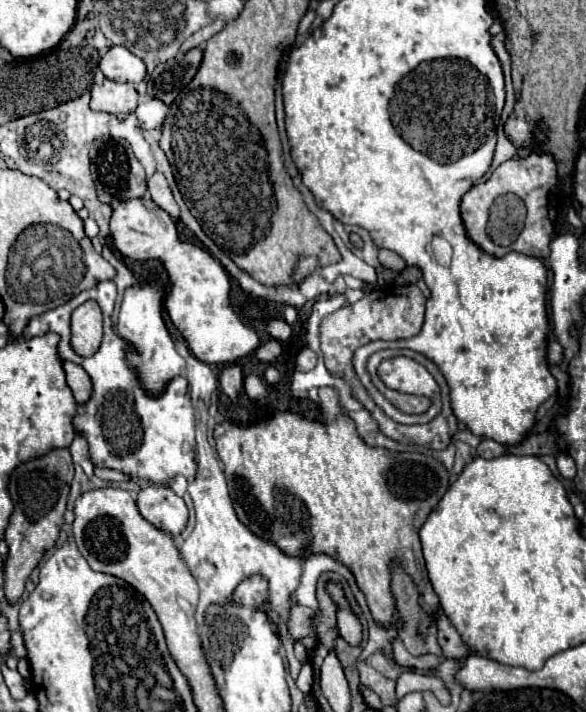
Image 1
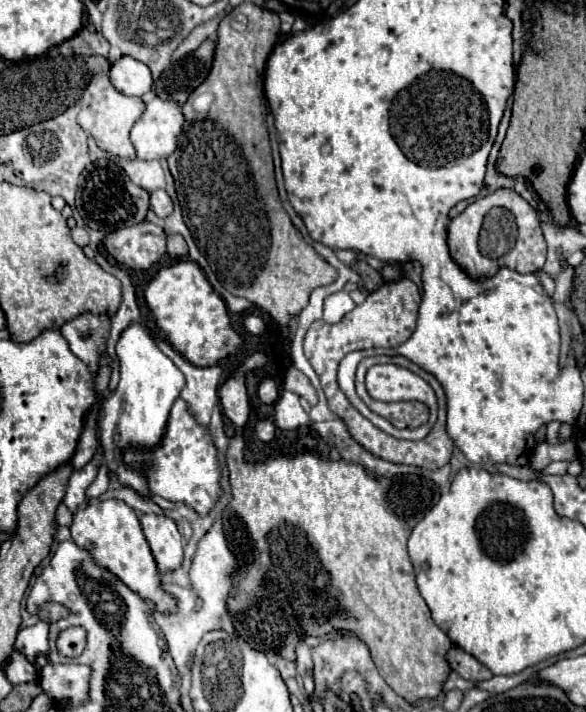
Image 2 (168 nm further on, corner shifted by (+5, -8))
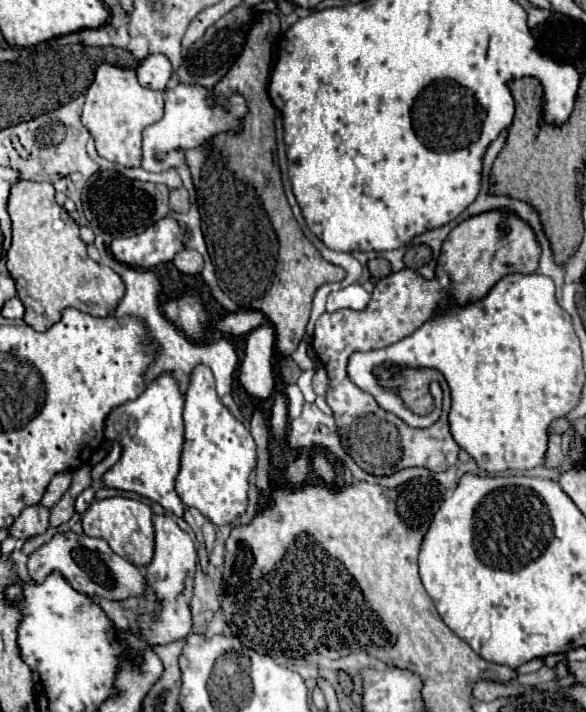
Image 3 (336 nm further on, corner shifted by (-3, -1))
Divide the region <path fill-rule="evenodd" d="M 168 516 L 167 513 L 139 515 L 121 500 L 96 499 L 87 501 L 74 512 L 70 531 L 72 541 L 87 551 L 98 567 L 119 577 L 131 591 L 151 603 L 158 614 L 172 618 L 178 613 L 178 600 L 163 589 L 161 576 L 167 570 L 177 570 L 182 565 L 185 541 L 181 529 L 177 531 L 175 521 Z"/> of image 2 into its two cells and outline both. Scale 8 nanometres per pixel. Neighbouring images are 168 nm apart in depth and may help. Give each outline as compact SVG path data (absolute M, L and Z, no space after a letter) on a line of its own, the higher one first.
M117 499L87 501L74 512L70 531L72 541L87 551L98 567L119 577L131 591L151 603L158 614L172 618L178 613L177 597L163 589L162 573L157 568L153 552L143 534L140 515L129 505Z
M143 513L140 515L140 524L143 534L159 572L166 573L167 570L177 570L182 565L184 538L181 529L177 531L175 521L168 517L169 514L157 515L157 513Z

